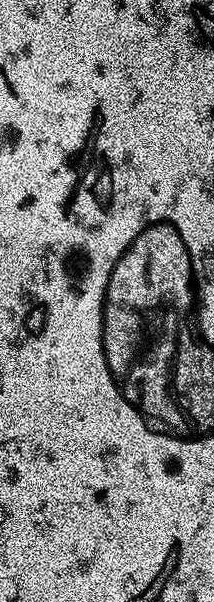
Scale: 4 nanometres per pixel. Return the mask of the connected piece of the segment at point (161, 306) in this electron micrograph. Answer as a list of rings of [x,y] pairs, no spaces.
[[[153,223],[151,227],[138,233],[138,237],[116,262],[104,294],[104,352],[110,373],[120,384],[120,392],[124,394],[126,401],[133,403],[141,415],[157,428],[167,431],[169,435],[183,437],[188,431],[188,250],[174,225]]]

